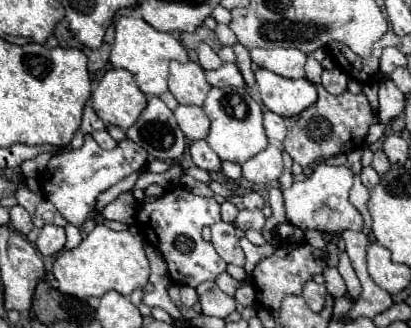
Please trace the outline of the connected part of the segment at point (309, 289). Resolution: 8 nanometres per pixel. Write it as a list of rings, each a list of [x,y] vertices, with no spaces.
[[[307,281],[305,287],[303,287],[303,299],[307,301],[307,305],[313,309],[313,311],[319,311],[323,309],[323,303],[325,303],[325,285],[319,285],[315,281]]]

